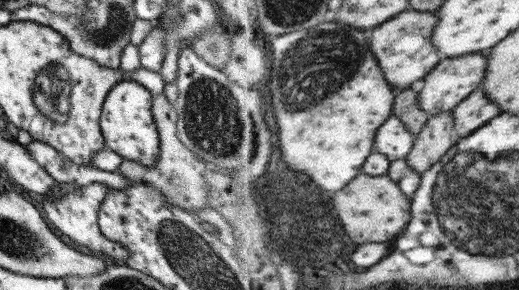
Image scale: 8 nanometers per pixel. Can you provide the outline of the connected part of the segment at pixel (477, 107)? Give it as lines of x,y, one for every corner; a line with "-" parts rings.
481,86
453,109
457,139
468,137
502,113
500,105
496,105
484,89

